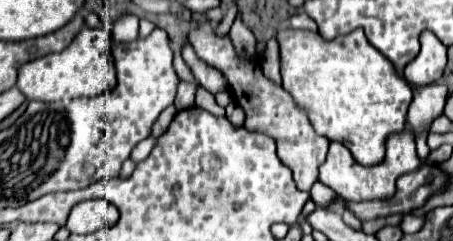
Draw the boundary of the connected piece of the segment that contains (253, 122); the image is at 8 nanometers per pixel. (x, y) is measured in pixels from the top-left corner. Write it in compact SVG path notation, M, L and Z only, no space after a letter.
M209 20L201 22L197 28L189 32L189 44L195 48L197 58L201 58L207 66L219 70L225 76L235 102L245 110L245 128L251 132L263 132L271 136L277 142L279 160L293 172L295 186L303 192L309 192L311 186L317 182L319 166L327 158L329 140L315 132L307 112L299 108L299 104L293 100L289 92L283 90L283 86L269 80L257 62L239 56L231 38L219 36Z

